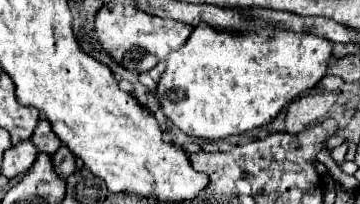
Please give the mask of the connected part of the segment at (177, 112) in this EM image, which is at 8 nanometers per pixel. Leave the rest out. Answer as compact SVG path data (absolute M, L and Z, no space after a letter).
M198 24L186 44L168 56L166 72L156 90L160 108L182 132L202 140L220 140L232 134L242 134L270 124L278 112L296 96L312 90L324 76L332 58L332 44L326 38L312 34L296 34L286 30L214 30L208 24Z

